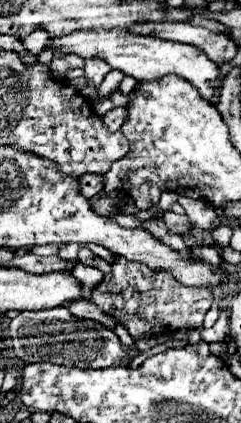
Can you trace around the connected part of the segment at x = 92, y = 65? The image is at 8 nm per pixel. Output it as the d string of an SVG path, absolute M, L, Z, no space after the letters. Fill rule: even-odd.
M94 56L94 58L86 58L84 60L84 70L86 70L86 78L90 86L100 86L100 82L104 80L104 76L110 72L110 66L106 64L106 60Z

